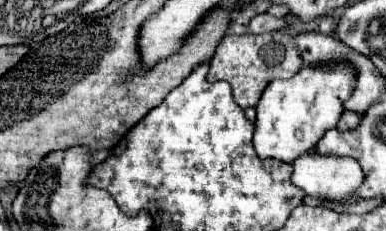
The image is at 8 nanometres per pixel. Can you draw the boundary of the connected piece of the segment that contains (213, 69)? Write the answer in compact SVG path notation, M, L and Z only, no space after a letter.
M268 31L262 35L226 35L216 47L214 57L210 59L210 81L228 81L234 91L234 101L246 109L256 107L264 87L272 79L290 79L302 67L300 49L294 43L294 35L288 31Z

